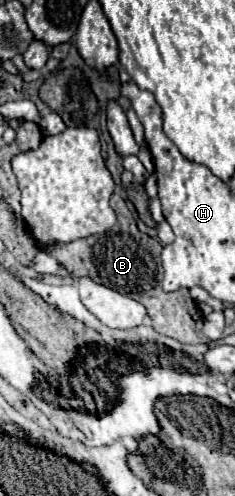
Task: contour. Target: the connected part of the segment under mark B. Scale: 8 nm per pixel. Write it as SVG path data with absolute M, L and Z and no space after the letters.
M111 200L111 206L117 214L117 224L97 236L89 236L85 240L73 240L69 244L51 244L49 248L41 248L35 240L33 244L53 256L73 278L87 276L97 284L105 284L147 308L147 314L153 322L153 330L179 340L181 344L209 344L203 334L203 316L199 314L189 290L165 292L159 284L159 266L161 266L161 242L153 240L151 236L139 232L125 200Z

